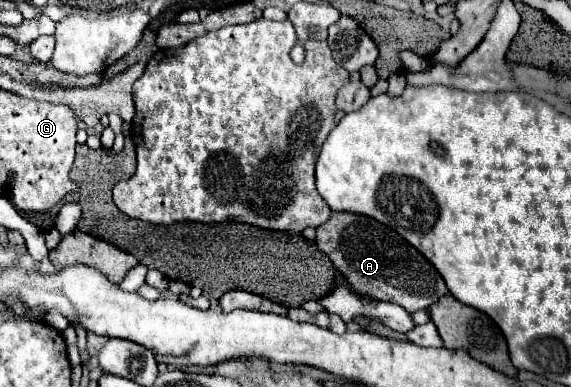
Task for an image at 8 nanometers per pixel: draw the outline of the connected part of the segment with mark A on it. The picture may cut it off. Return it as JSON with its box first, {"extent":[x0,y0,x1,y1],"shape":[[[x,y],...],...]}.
{"extent":[317,211,449,313],"shape":[[[335,211],[329,221],[317,227],[317,247],[329,255],[333,265],[343,273],[355,293],[373,301],[397,303],[409,313],[429,309],[449,289],[437,269],[411,243],[397,235],[391,227],[357,213]]]}

